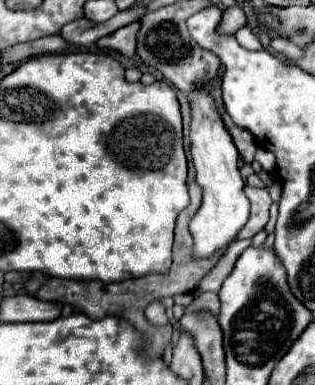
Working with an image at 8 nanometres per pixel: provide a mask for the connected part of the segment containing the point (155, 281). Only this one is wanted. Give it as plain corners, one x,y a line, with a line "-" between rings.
188,182
188,188
190,188
190,204
178,214
178,220
176,220
170,272
166,272
166,274
148,274
148,276
142,276
142,278
132,278
132,280
112,282
112,284
104,284
100,280
62,280
62,278
46,276
46,280
40,286
40,290
36,292
36,296
42,298
42,300
60,300
62,304
72,304
72,306
80,308
80,312
84,312
92,320
100,320
104,316
120,316
120,318
132,322
136,328
140,328
140,332
144,332
144,336
148,340
148,354
162,356
166,344
170,342
172,326
170,324
168,326
150,324
146,320
146,316
144,316
144,308
154,298
192,292
196,288
196,284
214,268
214,264
222,256
218,252
218,254
214,254
210,258
194,258
194,254
192,254
194,242
192,242
192,234
188,230
188,222
192,220
192,216
198,212
198,208
202,204
202,190
200,190
200,186
196,182

